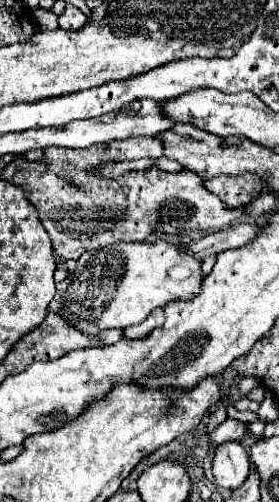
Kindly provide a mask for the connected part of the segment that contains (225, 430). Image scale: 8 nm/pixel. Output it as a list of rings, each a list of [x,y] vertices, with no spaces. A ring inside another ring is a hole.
[[[228,418],[224,424],[220,424],[214,432],[210,432],[210,444],[214,448],[218,448],[220,444],[226,444],[226,442],[234,442],[234,440],[242,440],[246,436],[246,424],[240,424],[238,420],[232,420]]]

